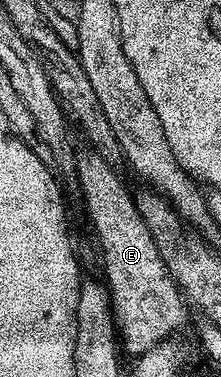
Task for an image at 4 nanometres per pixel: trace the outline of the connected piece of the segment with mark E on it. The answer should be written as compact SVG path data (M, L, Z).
M92 149L78 150L75 162L76 186L81 187L89 223L101 246L101 259L105 262L103 279L109 288L120 342L133 357L152 352L165 339L164 335L184 325L186 300L169 275L151 237L151 229L147 229L139 209L133 204L133 195L125 188L121 175Z

